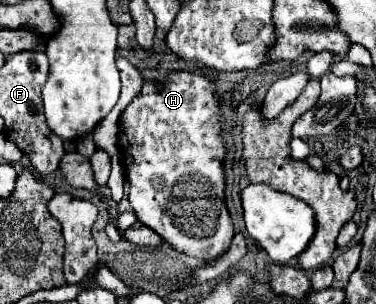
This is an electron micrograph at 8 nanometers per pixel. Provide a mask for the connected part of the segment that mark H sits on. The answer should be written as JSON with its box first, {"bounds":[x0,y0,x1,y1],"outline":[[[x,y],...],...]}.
{"bounds":[119,70,235,260],"outline":[[[187,70],[169,72],[165,80],[157,80],[157,78],[145,80],[143,88],[141,88],[141,94],[125,108],[125,112],[119,118],[119,154],[121,154],[121,162],[123,162],[123,170],[125,170],[125,180],[129,182],[129,202],[131,202],[133,212],[137,214],[137,218],[145,226],[153,228],[169,246],[173,246],[175,250],[185,252],[189,256],[201,258],[201,260],[213,260],[213,258],[219,258],[221,254],[225,254],[229,244],[231,244],[231,240],[233,240],[233,234],[235,234],[229,210],[225,206],[225,168],[223,168],[223,164],[225,164],[227,144],[225,144],[225,140],[221,136],[223,124],[225,124],[225,120],[219,116],[217,86],[209,78],[193,74],[193,72],[187,72]]]}

